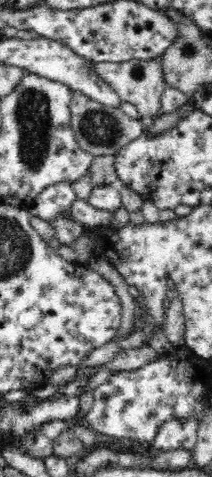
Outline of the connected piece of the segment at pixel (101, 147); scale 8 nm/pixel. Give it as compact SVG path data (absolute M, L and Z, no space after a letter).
M76 91L73 92L69 107L71 127L77 146L93 157L118 154L129 142L136 140L144 130L145 123L142 120L132 118L119 108L96 102Z

